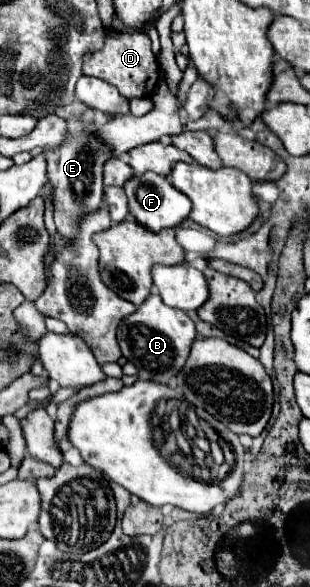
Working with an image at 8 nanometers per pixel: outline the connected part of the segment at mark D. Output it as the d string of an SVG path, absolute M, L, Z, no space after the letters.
M105 29L105 43L99 51L91 51L83 57L83 75L99 77L117 87L117 91L127 97L149 97L159 83L159 63L151 51L151 41L145 33L119 33Z

